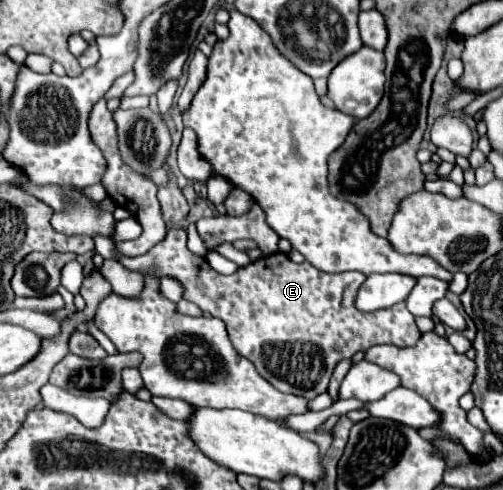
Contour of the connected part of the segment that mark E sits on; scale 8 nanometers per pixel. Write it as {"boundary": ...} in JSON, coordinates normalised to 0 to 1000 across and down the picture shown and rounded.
{"boundary":[[[338,465],[330,486],[322,494],[314,494],[302,510],[294,510],[282,522],[258,527],[247,518],[235,518],[227,506],[227,494],[219,486],[211,486],[203,478],[187,482],[191,514],[199,514],[203,527],[235,527],[235,535],[262,555],[298,555],[302,551],[302,559],[314,567],[338,563],[338,567],[354,571],[366,584],[362,608],[394,620],[394,629],[402,637],[417,637],[425,649],[437,649],[449,661],[457,698],[465,702],[469,718],[477,727],[501,735],[509,755],[557,800],[588,804],[588,808],[604,808],[604,812],[620,816],[624,808],[632,808],[636,800],[648,796],[656,763],[676,735],[700,731],[708,718],[724,718],[748,702],[783,702],[795,710],[823,706],[839,686],[827,665],[827,649],[811,637],[803,616],[775,624],[775,629],[763,629],[755,637],[740,637],[740,641],[724,641],[704,629],[708,592],[716,588],[716,580],[728,567],[716,555],[652,559],[652,555],[624,547],[616,535],[584,539],[569,518],[549,514],[549,518],[513,527],[509,535],[477,547],[461,563],[445,563],[445,559],[429,555],[402,522],[378,514],[370,490],[374,490],[370,469]]]}

